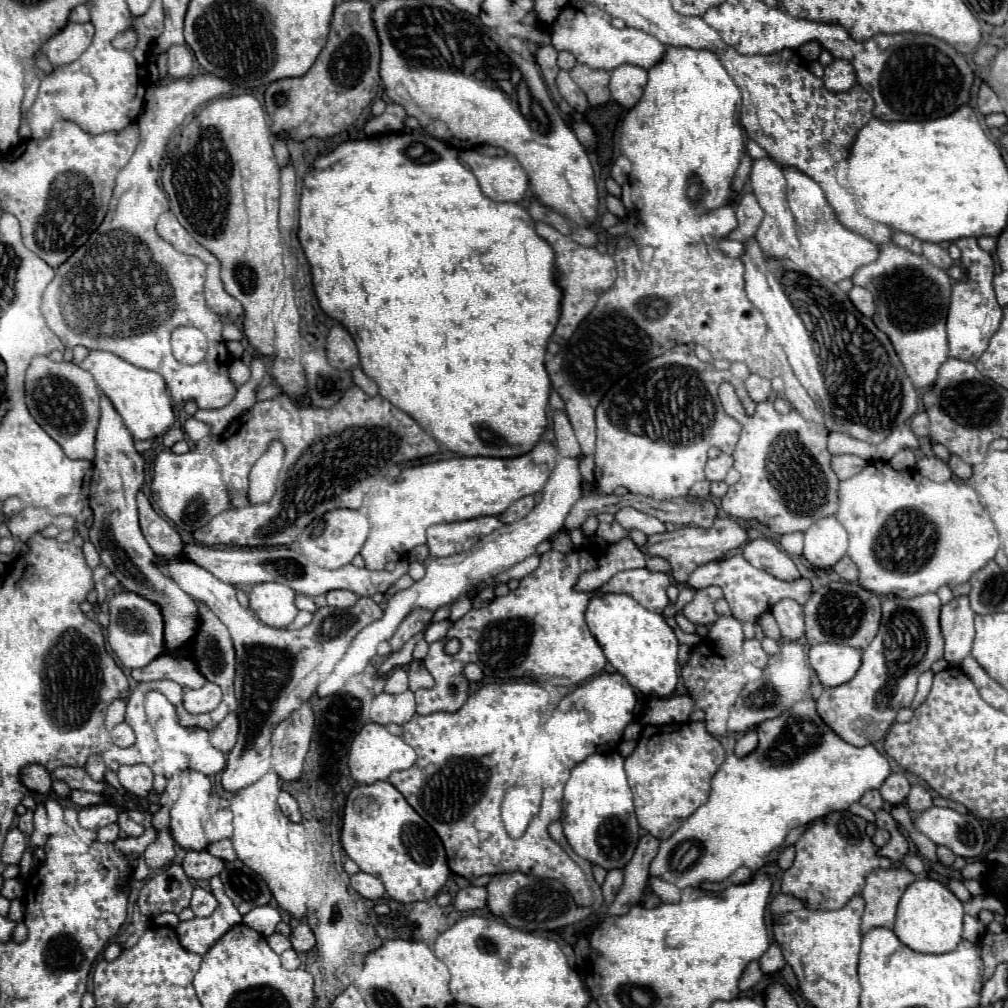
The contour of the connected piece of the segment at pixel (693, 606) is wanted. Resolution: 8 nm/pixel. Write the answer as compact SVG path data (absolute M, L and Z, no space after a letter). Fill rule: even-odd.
M706 587L698 589L694 599L688 603L688 621L694 625L710 625L718 619L718 613L714 611L714 603L722 599L720 587Z

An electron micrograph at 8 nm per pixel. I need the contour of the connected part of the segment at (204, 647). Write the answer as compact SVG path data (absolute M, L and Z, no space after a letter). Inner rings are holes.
M200 603L200 617L202 617L202 623L198 627L198 635L194 637L194 641L190 643L190 651L194 653L194 659L202 671L202 675L206 675L208 681L216 683L222 687L222 693L224 693L224 699L222 703L218 705L216 711L212 713L190 715L190 713L184 713L184 711L178 711L178 715L184 715L184 723L198 723L200 727L206 727L206 729L212 729L214 725L218 725L228 713L234 713L236 711L236 697L234 697L234 647L232 647L232 639L230 639L230 633L226 631L226 625L206 607Z

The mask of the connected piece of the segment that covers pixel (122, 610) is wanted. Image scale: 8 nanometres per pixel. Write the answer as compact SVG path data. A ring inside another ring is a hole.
M122 591L116 593L110 603L108 603L108 613L110 613L110 625L108 625L108 643L120 663L126 669L134 667L146 667L156 655L158 655L158 639L164 639L164 621L160 615L160 607L130 593Z

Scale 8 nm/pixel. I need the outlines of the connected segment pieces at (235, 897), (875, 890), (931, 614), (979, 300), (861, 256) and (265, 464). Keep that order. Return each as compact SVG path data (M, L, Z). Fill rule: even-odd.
M240 859L226 863L220 879L224 883L226 895L232 899L232 903L242 915L252 911L254 907L268 905L272 899L266 881L250 867L246 867Z
M892 867L886 871L876 869L868 875L866 887L862 891L862 899L866 901L862 915L862 933L870 931L872 927L894 927L898 901L914 879L916 877L904 867Z
M924 593L912 599L884 599L880 631L862 653L858 673L852 681L822 691L818 697L818 715L822 715L824 723L834 727L836 735L856 747L876 743L884 739L896 713L912 705L918 675L928 671L942 655L944 639L940 631L940 599L936 593ZM890 625L902 631L890 631Z
M974 237L970 239L958 239L958 249L962 251L962 267L966 269L966 279L954 283L952 287L952 299L948 309L948 343L950 343L950 357L976 363L978 357L986 351L990 337L1000 325L1002 309L996 303L994 297L994 259L988 251L982 251L978 247L978 241Z
M784 167L784 173L786 173L786 181L788 181L788 203L790 203L790 211L794 213L794 219L796 219L802 249L804 249L808 261L814 263L826 279L838 283L846 277L852 277L856 273L856 269L860 269L862 265L874 263L878 259L880 247L876 243L872 243L870 239L866 239L864 235L846 229L836 219L834 209L830 207L822 187L814 179L810 179L806 173L802 173L796 167Z
M274 441L268 451L256 461L250 471L250 503L268 503L276 491L276 477L282 469L284 447L280 441Z

